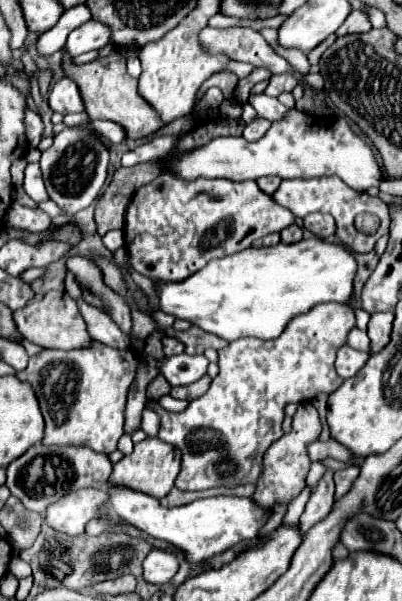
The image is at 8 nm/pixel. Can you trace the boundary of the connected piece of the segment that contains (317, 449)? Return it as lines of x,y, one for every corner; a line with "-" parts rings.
335,439
315,441
315,443
309,445
309,457
311,457
311,461
323,461
327,457
332,457
341,462
353,464
351,455
353,454
341,443
337,443

